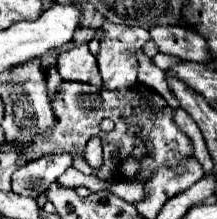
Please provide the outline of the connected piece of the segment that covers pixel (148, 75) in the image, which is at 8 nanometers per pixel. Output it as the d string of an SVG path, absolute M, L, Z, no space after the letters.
M142 50L138 52L138 60L140 60L138 82L146 84L148 88L152 88L152 90L156 90L160 96L164 96L164 100L168 102L170 108L180 108L178 98L176 98L174 92L168 88L168 82L166 82L166 76L164 76L164 70L160 70L158 66L154 66L154 64L150 62L150 58L142 54Z

